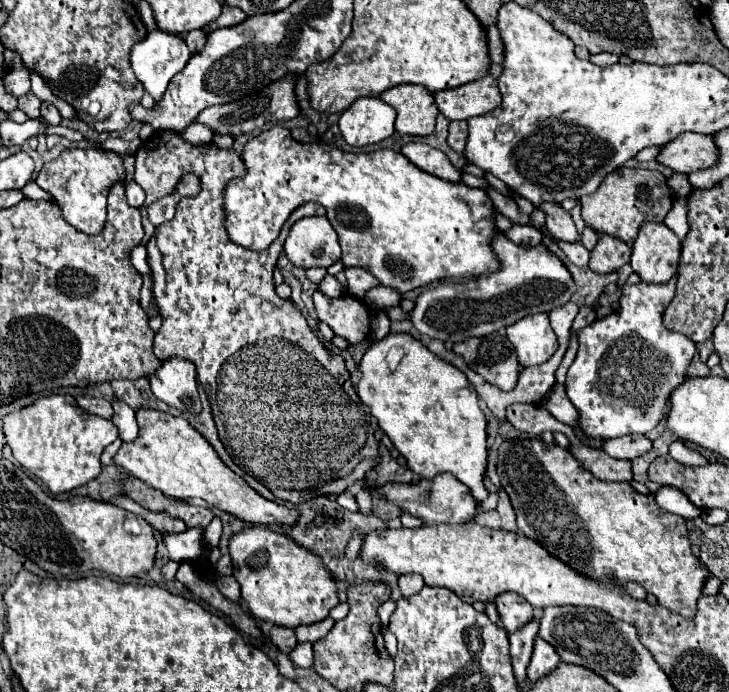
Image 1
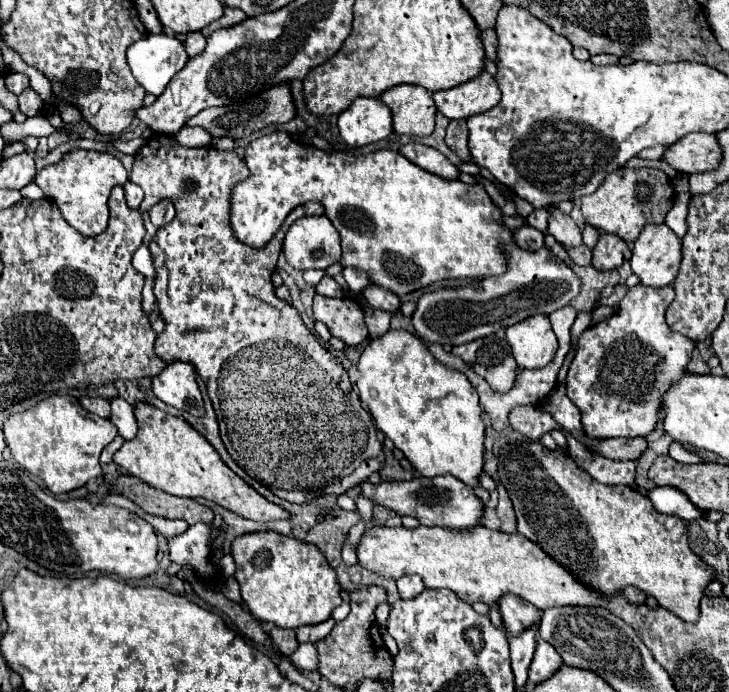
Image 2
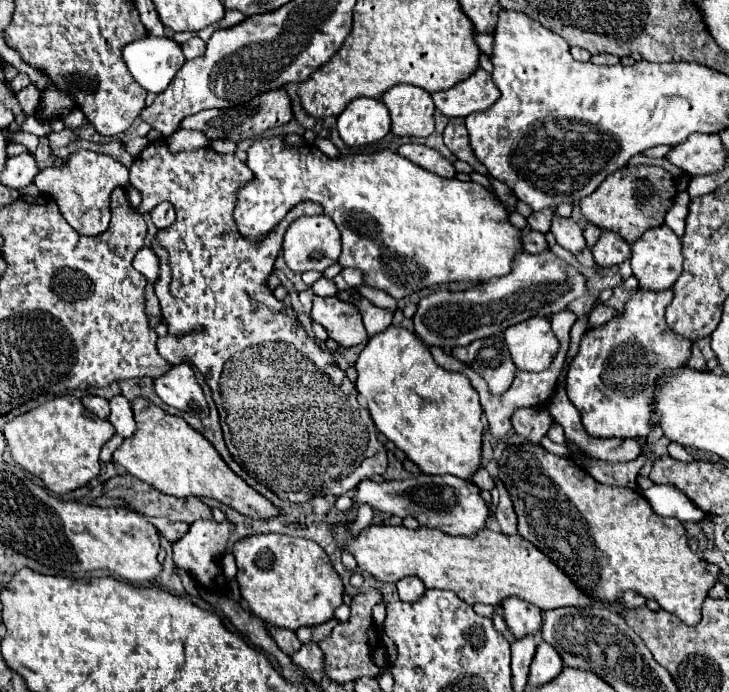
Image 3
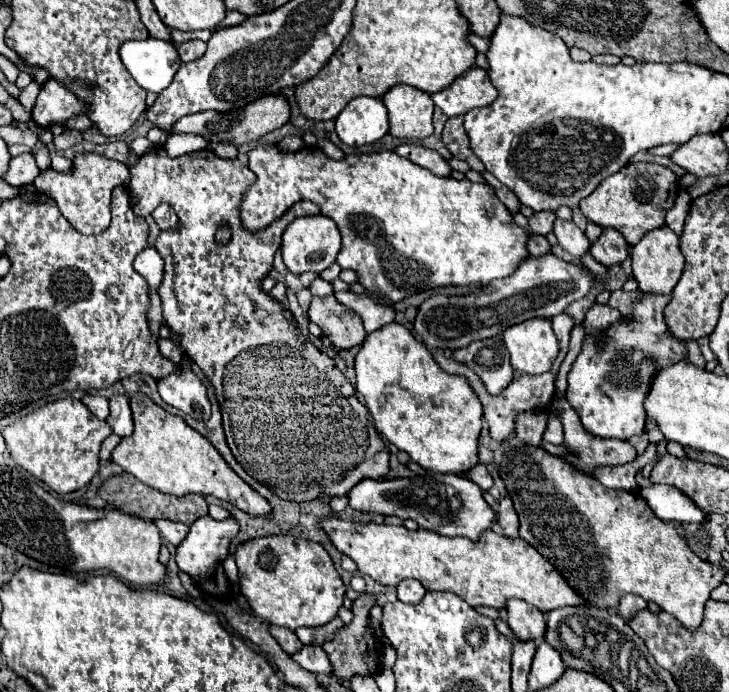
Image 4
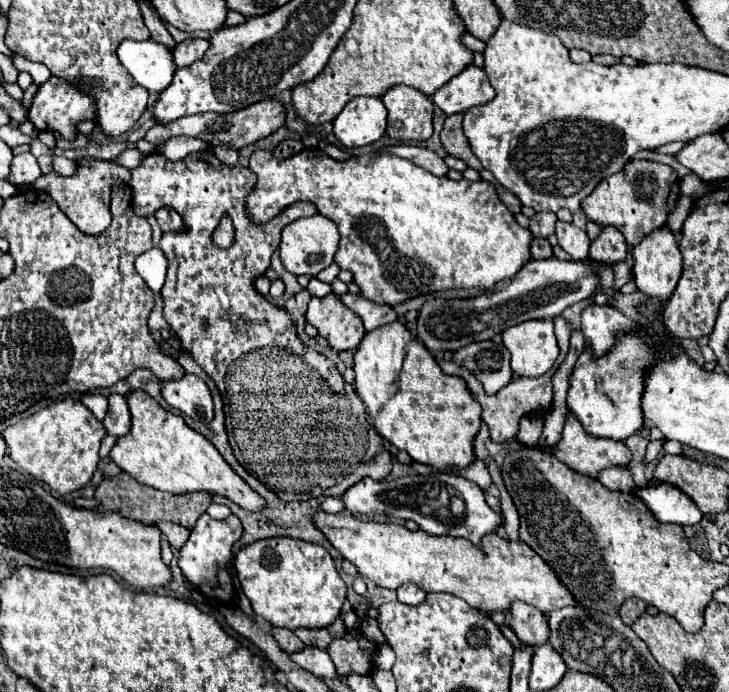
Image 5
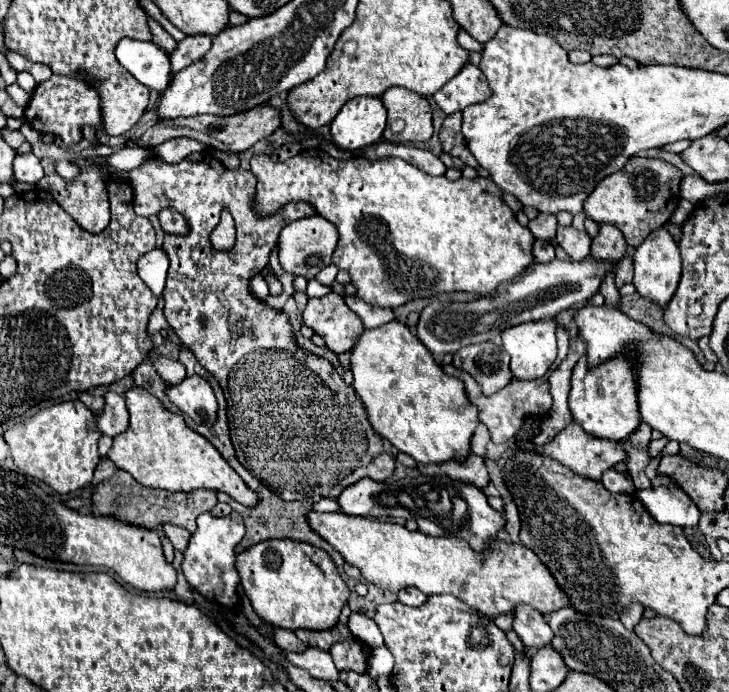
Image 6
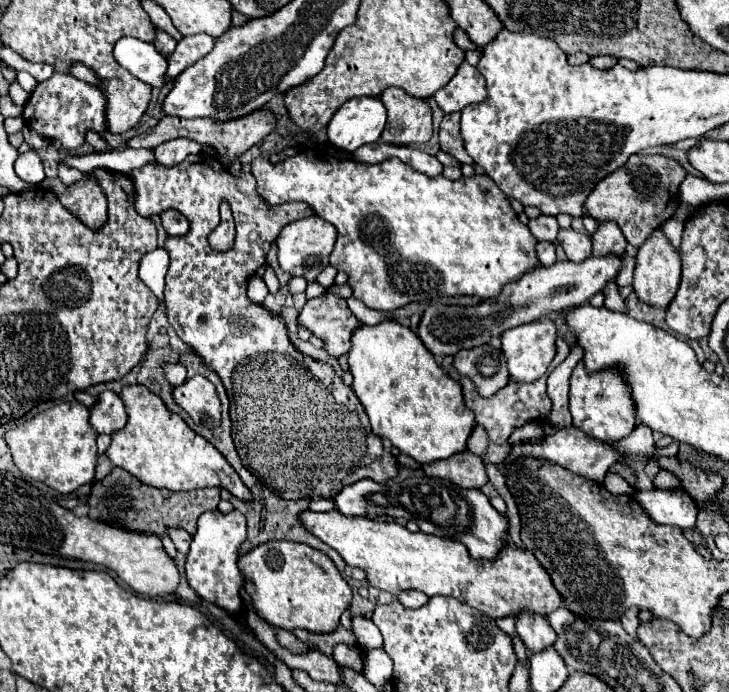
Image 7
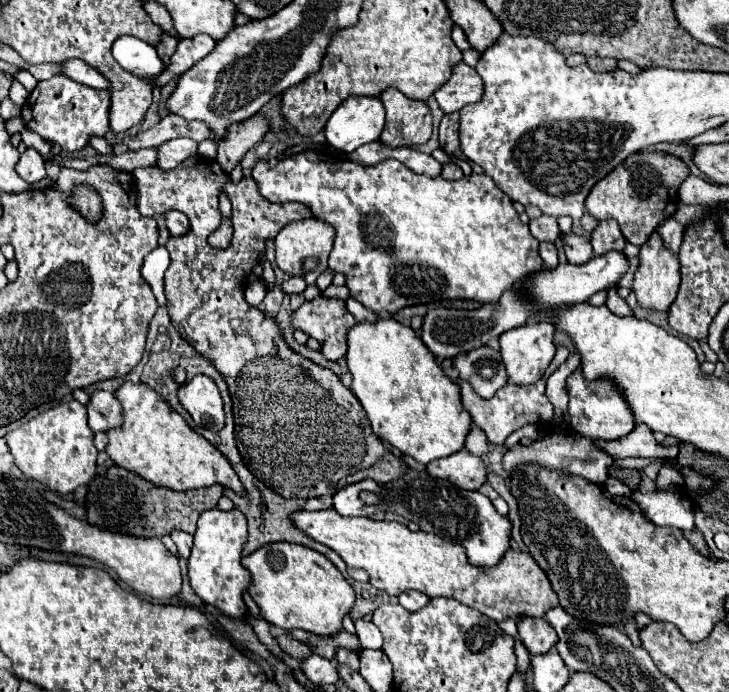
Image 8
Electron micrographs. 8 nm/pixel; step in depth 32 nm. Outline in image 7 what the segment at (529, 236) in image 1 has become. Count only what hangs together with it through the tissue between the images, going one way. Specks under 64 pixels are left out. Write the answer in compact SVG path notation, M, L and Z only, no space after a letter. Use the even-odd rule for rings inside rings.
M538 242L536 244L536 256L540 264L554 264L556 262L556 252L552 242Z

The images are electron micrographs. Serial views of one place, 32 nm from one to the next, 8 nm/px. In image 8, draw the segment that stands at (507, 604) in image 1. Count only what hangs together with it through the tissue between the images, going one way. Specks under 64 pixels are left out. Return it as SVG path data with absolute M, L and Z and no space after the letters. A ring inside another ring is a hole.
M520 616L518 636L530 654L544 654L556 644L556 632L552 632L552 626L544 618Z

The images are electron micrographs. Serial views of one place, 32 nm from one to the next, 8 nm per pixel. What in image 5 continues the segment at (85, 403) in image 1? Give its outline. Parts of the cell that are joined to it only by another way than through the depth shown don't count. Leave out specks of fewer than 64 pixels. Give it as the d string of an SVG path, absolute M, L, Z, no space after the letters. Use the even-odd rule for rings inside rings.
M82 394L80 398L92 412L98 420L102 420L106 416L106 410L108 410L108 400L104 396L98 396L98 394Z

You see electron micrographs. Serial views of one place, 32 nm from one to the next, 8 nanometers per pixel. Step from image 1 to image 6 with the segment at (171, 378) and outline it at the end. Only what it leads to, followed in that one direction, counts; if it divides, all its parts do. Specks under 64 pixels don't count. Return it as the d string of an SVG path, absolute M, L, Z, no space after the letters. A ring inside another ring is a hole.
M186 376L180 384L168 384L166 396L192 420L204 424L216 422L216 398L210 384L204 378Z

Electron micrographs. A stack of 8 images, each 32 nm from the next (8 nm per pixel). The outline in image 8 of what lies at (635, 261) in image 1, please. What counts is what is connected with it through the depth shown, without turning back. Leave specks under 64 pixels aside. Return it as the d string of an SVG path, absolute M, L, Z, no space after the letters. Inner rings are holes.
M652 232L652 236L648 238L648 242L644 242L640 246L640 264L638 270L634 274L634 294L638 298L640 306L652 308L652 310L662 310L666 312L670 308L670 304L674 302L676 294L678 294L678 286L680 286L680 264L678 264L678 256L672 254L664 242L662 236L658 232Z

